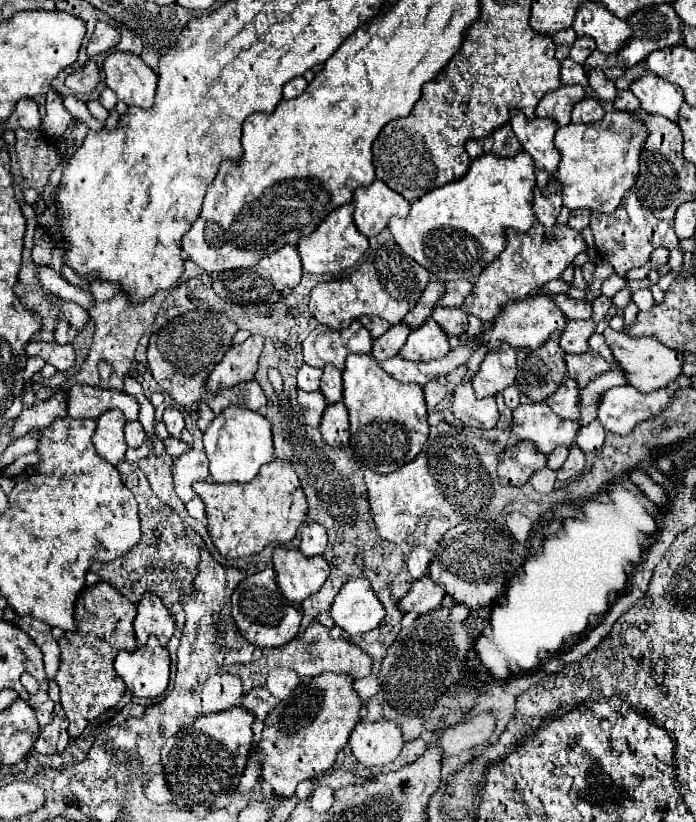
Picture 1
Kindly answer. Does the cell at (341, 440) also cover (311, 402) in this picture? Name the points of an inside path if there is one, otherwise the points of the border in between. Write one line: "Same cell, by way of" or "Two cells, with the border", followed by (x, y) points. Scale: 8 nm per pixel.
Two cells, with the border (318, 428), (323, 413), (325, 412), (325, 409), (327, 408), (328, 404)

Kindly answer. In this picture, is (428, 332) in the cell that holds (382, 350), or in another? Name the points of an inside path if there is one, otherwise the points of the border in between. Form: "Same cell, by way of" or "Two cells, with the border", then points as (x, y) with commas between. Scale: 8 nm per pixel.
Two cells, with the border (399, 354), (401, 352), (401, 349), (405, 346), (405, 343), (407, 342), (407, 339), (409, 338), (409, 335), (411, 334), (412, 330)

